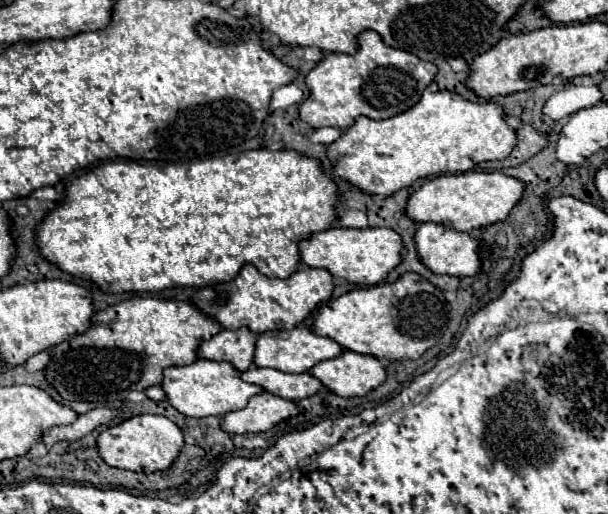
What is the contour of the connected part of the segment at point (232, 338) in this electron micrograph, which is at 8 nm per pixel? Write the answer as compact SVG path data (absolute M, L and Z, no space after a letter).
M247 328L221 330L217 336L213 336L211 340L205 340L197 348L199 358L229 362L241 372L251 368L253 352L255 352L255 334L251 334Z

